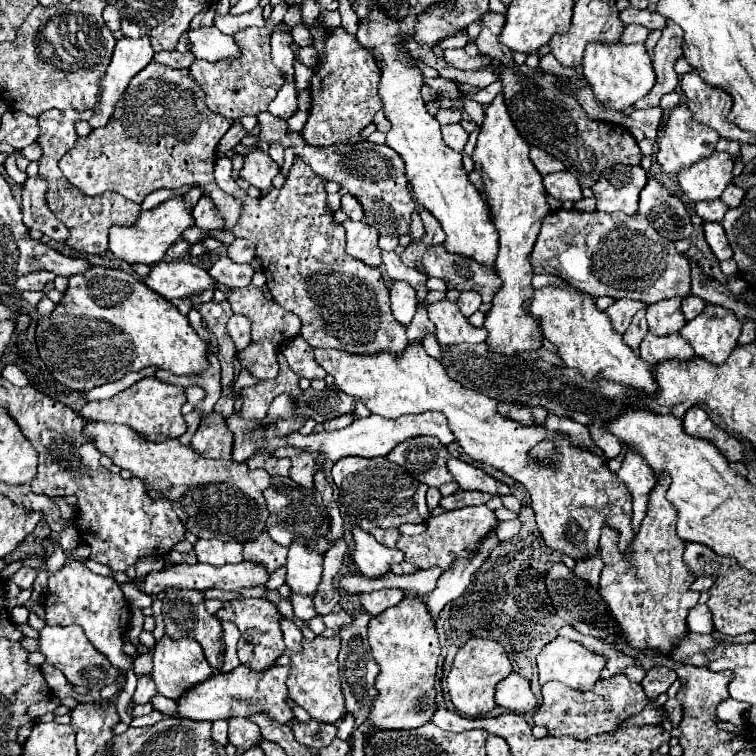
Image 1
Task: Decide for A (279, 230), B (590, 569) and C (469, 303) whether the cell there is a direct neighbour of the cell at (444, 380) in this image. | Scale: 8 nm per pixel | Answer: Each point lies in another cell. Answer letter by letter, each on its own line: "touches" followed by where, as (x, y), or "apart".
A: touches (362, 355)
B: touches (588, 557)
C: apart

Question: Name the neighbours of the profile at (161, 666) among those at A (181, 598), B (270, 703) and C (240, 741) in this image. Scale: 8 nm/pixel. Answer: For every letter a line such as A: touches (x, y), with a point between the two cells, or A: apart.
A: touches (197, 643)
B: touches (196, 685)
C: apart

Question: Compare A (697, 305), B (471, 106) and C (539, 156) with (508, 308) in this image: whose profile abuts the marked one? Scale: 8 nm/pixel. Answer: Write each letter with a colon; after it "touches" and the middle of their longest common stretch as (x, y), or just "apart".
A: apart
B: touches (483, 116)
C: touches (533, 163)

